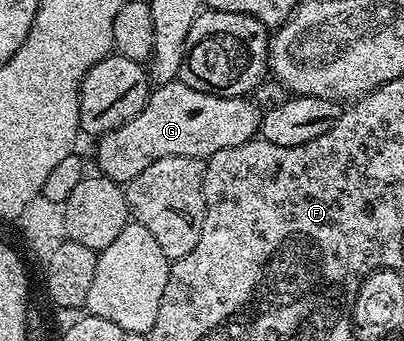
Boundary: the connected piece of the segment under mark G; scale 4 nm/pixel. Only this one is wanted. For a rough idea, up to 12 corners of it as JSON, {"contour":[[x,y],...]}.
{"contour":[[155,86],[103,134],[96,165],[133,181],[150,163],[207,159],[260,132],[247,96]]}

